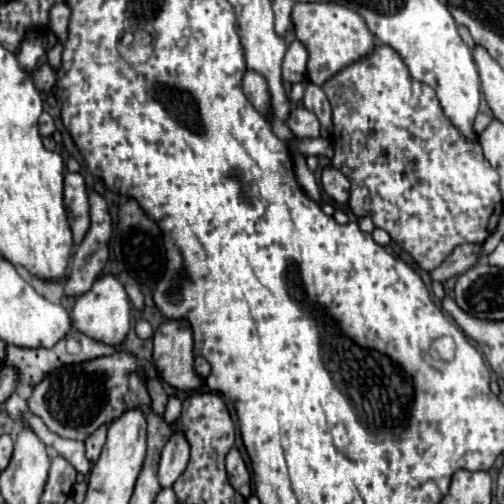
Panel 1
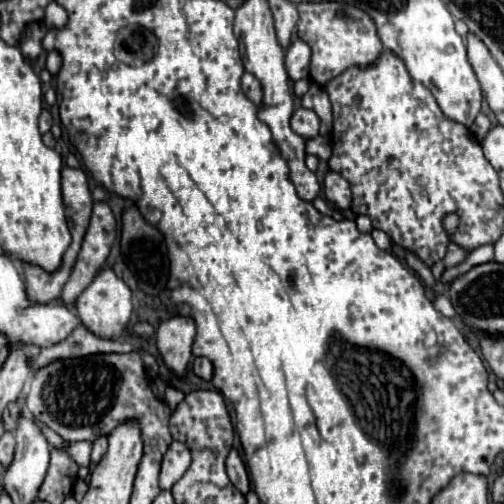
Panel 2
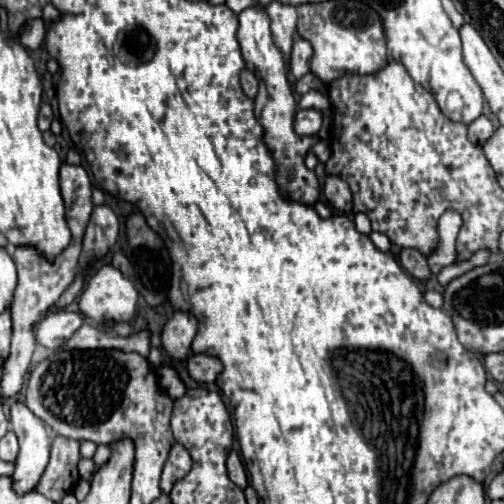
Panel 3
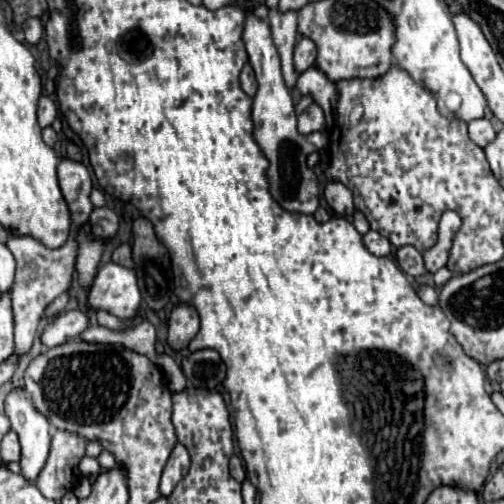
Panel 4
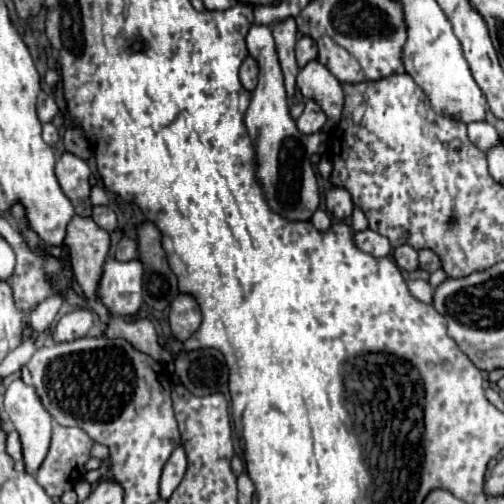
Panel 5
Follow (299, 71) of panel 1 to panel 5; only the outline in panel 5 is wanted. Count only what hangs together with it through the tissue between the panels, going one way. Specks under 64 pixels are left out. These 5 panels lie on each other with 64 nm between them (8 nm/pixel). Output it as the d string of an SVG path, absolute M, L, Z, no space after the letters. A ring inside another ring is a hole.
M302 36L298 42L296 42L296 62L300 68L304 68L308 62L316 60L318 56L318 48L316 48L316 42L308 36Z

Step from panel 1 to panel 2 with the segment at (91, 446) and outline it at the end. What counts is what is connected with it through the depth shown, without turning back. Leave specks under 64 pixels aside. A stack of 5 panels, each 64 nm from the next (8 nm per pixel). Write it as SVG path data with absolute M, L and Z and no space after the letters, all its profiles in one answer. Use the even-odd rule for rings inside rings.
M100 434L100 436L92 442L92 456L90 456L90 460L92 460L92 468L100 462L102 454L106 452L106 446L108 446L108 442L106 442L106 436L104 436L104 434Z

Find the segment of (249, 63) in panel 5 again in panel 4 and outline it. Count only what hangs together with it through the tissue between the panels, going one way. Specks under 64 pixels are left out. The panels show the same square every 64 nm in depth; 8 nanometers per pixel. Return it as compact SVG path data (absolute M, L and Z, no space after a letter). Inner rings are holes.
M246 64L246 66L242 68L240 84L242 84L242 90L244 90L248 96L254 96L254 94L256 94L256 78L254 78L254 72L252 72L250 64Z

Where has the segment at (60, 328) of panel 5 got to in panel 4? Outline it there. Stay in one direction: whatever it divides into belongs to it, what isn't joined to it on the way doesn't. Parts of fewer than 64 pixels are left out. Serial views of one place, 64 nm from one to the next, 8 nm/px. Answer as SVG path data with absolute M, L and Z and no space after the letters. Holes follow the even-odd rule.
M82 310L62 312L46 324L40 340L44 346L56 348L60 344L66 344L72 338L78 338L86 326L88 326L88 316Z

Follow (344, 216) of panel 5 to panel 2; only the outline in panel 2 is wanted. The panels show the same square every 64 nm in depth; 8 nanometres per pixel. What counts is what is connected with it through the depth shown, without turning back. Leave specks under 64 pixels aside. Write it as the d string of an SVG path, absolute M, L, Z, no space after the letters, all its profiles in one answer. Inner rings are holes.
M328 172L324 178L324 194L330 202L336 204L336 208L346 210L350 208L352 194L350 194L350 184L338 174L338 172Z

